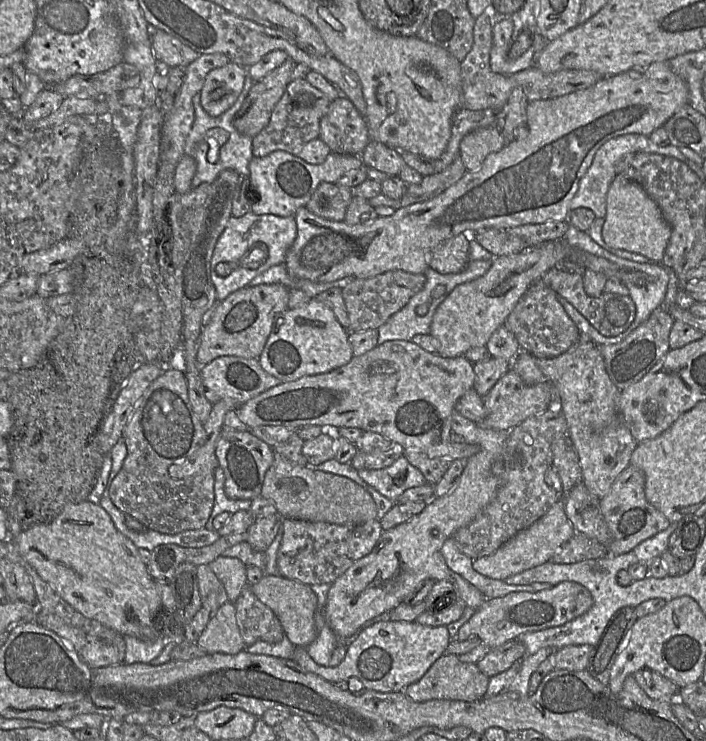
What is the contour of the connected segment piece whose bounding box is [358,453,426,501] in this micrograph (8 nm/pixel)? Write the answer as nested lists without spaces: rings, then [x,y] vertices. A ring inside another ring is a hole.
[[[401,453],[393,464],[383,469],[358,470],[359,477],[392,501],[409,488],[426,483],[422,472]]]

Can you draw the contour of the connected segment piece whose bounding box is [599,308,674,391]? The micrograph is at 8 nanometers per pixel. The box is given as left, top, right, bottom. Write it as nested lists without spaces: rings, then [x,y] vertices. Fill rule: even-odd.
[[[658,308],[621,342],[599,345],[607,374],[619,390],[622,391],[639,381],[670,350],[669,336],[673,323],[671,315]]]

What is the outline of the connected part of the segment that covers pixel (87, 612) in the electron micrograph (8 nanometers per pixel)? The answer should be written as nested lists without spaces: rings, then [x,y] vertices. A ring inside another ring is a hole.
[[[89,501],[67,505],[50,523],[36,524],[13,537],[20,555],[35,569],[67,603],[89,619],[142,641],[155,640],[157,631],[154,614],[162,608],[162,601],[154,580],[139,555],[135,544],[114,525],[110,515],[99,505]]]

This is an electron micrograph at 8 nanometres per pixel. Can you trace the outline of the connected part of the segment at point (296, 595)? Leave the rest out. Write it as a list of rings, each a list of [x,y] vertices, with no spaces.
[[[265,574],[261,580],[250,588],[263,604],[268,606],[279,619],[285,637],[296,647],[306,648],[316,636],[315,613],[318,609],[318,598],[310,585],[281,575]]]

